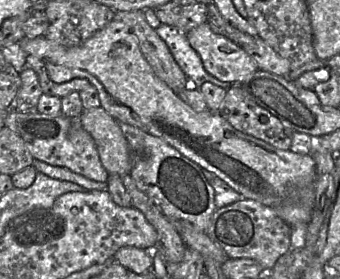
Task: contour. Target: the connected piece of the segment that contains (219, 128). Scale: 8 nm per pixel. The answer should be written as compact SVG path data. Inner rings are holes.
M113 19L78 46L65 47L45 37L23 38L19 44L27 55L36 56L45 63L49 77L54 83L62 84L75 78L87 79L97 89L101 107L117 122L136 126L163 139L201 168L215 174L246 199L274 207L285 200L296 187L313 184L316 180L316 163L311 155L280 150L263 140L238 131L218 112L197 112L186 104L154 73L130 27L121 20Z

